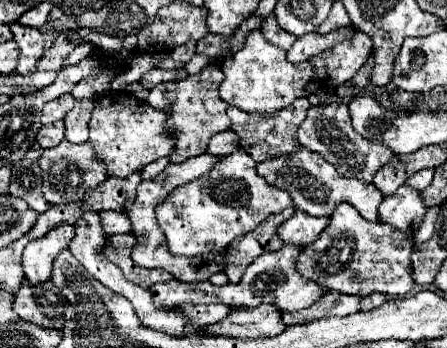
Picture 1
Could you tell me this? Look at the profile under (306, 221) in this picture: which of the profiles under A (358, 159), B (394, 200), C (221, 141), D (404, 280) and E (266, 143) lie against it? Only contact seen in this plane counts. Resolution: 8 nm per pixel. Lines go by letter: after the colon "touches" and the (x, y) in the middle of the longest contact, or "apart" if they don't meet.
A: apart
B: apart
C: apart
D: touches (320, 234)
E: apart

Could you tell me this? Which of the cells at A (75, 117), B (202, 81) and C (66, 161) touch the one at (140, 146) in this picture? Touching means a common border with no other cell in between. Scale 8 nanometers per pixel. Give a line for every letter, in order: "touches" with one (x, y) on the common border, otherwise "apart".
A: touches (89, 119)
B: touches (164, 124)
C: touches (100, 156)

